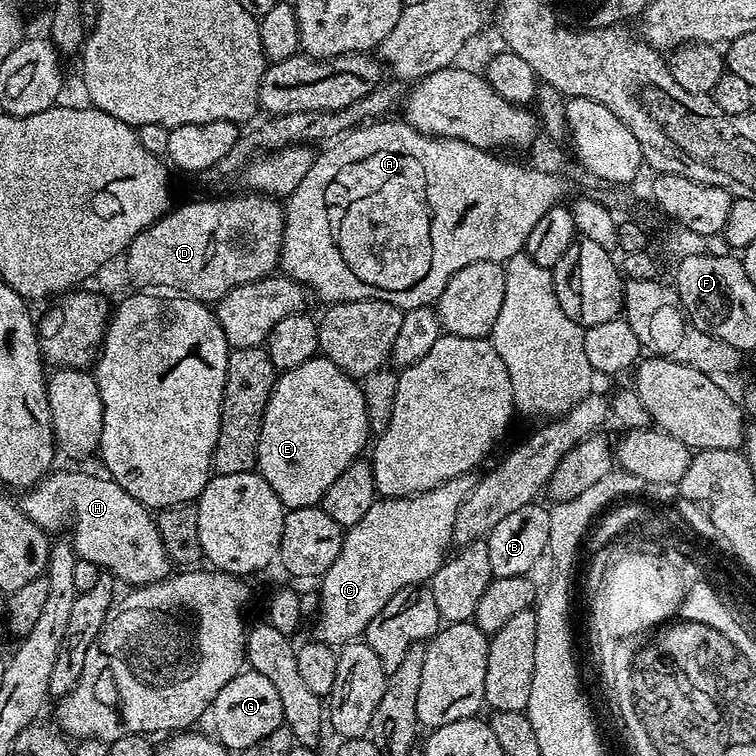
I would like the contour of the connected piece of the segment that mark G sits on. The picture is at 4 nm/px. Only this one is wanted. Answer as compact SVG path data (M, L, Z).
M242 670L212 701L210 717L216 727L215 739L219 740L229 750L239 750L246 746L254 746L266 734L278 730L284 723L282 714L282 702L278 699L278 693L274 691L274 685L268 679L262 678L262 674L251 670Z

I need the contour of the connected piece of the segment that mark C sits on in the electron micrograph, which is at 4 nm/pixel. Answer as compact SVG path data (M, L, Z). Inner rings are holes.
M472 474L455 476L425 492L416 492L412 496L377 498L372 503L370 510L362 514L362 522L345 531L344 545L338 558L334 558L334 566L330 566L330 570L322 577L324 585L320 588L320 608L324 611L324 629L318 632L319 639L333 646L355 641L366 630L370 618L374 618L374 614L378 614L378 610L382 610L382 606L386 606L386 602L394 598L398 590L431 581L446 559L448 543L454 539L456 515L464 499L475 488L476 481L477 477Z

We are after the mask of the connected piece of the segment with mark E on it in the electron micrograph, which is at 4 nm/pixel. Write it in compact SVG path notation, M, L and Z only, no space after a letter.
M322 354L302 366L281 371L262 418L256 468L278 494L285 509L319 505L334 478L342 474L369 443L364 395L359 383Z

